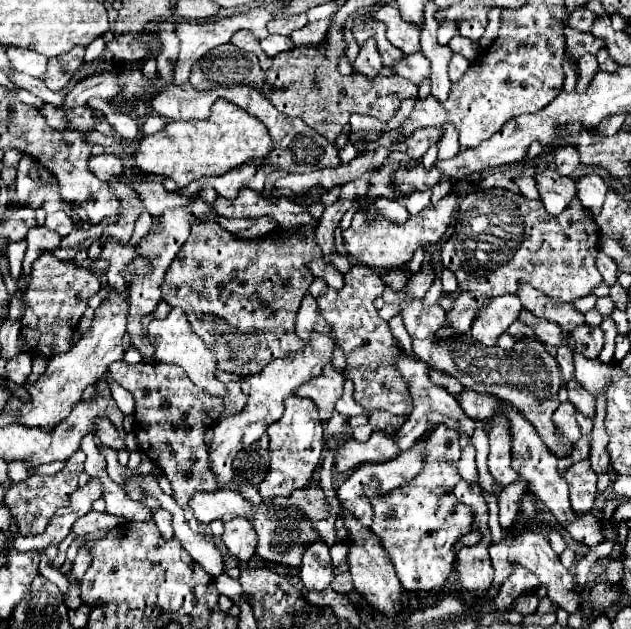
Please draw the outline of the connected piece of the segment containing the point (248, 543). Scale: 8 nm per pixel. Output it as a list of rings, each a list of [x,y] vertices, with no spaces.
[[[233,518],[225,522],[223,542],[231,556],[235,556],[241,562],[249,562],[257,546],[257,534],[253,530],[253,524],[247,518]]]

